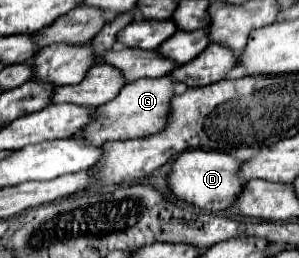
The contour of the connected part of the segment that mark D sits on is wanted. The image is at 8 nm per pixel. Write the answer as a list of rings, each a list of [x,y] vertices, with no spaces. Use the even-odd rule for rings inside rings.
[[[183,151],[175,161],[173,167],[167,175],[167,187],[169,191],[189,203],[195,205],[199,209],[207,209],[207,211],[223,211],[229,209],[235,203],[235,195],[239,195],[241,187],[245,185],[245,181],[241,181],[237,177],[237,169],[243,161],[229,157],[225,153],[217,153],[217,151]]]

